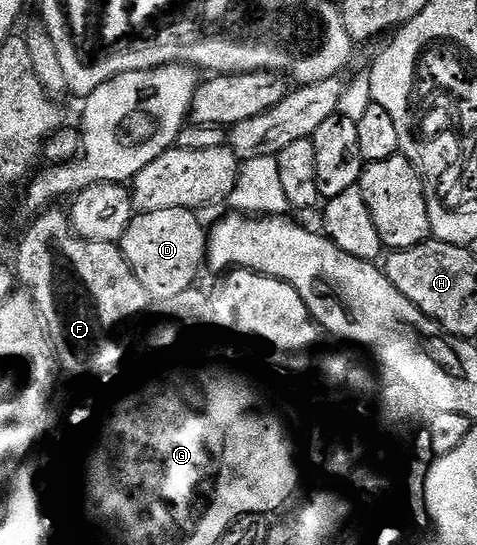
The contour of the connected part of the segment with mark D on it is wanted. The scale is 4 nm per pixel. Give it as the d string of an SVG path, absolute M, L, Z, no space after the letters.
M173 207L138 212L117 246L133 273L137 273L137 281L145 285L148 296L158 301L181 293L181 289L196 282L195 274L207 258L207 236L208 232L199 224L199 215L192 208Z

